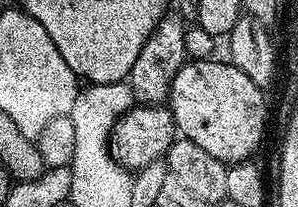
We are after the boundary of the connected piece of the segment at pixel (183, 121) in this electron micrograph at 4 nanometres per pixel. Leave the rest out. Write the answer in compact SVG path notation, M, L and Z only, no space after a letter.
M187 60L180 66L170 84L168 108L181 136L232 166L255 156L266 133L267 94L229 60L218 60Z

